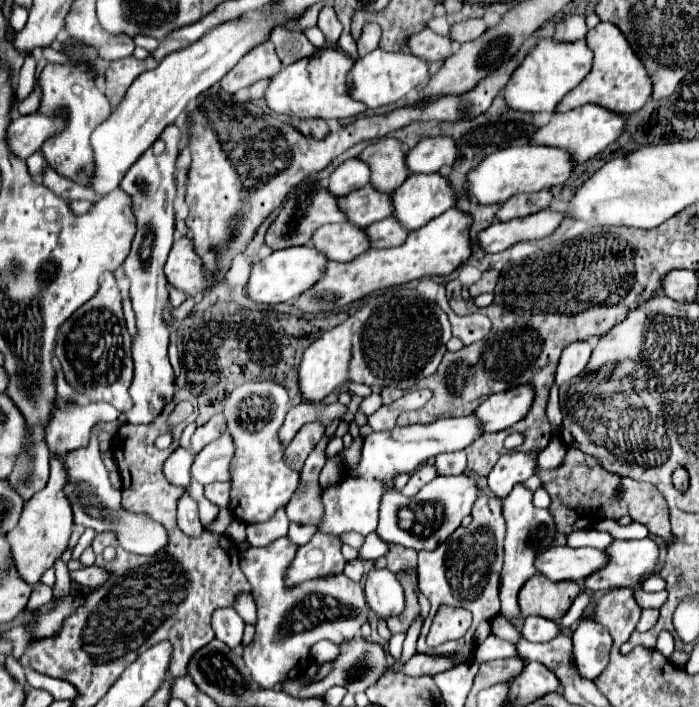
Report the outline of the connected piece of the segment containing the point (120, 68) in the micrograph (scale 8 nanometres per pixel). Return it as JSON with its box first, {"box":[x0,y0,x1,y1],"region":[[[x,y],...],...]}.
{"box":[104,57,158,107],"region":[[[128,57],[122,61],[111,61],[106,69],[107,90],[104,93],[110,99],[112,106],[116,107],[120,103],[127,89],[140,73],[154,69],[156,65],[158,61],[154,57],[148,57],[144,61],[138,61],[134,57]]]}

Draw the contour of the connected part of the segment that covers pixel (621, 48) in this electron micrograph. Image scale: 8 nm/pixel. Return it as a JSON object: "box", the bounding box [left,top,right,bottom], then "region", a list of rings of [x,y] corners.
{"box":[558,23,652,115],"region":[[[598,23],[588,31],[586,41],[594,51],[594,67],[588,73],[588,79],[584,79],[574,91],[566,95],[566,99],[558,105],[558,111],[576,109],[586,103],[598,103],[622,115],[638,111],[652,97],[652,79],[648,79],[644,65],[640,63],[640,59],[636,59],[636,53],[632,51],[632,47],[628,47],[628,41],[624,39],[624,35],[620,35],[620,29],[612,23]]]}

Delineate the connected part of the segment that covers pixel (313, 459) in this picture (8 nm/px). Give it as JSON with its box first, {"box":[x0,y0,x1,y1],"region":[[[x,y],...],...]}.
{"box":[286,437,328,525],"region":[[[322,437],[322,441],[314,447],[314,451],[308,455],[302,471],[300,471],[300,481],[298,487],[286,507],[286,515],[292,523],[312,523],[320,525],[320,515],[324,509],[320,507],[320,483],[318,475],[324,467],[324,449],[326,449],[328,439]]]}

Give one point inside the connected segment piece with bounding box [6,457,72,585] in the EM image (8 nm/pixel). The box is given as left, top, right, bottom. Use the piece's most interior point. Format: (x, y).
(42, 535)

